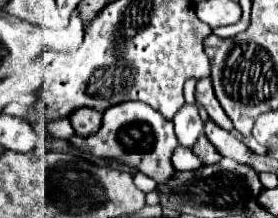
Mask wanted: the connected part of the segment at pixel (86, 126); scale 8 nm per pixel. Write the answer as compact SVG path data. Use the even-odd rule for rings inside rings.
M88 107L72 111L68 119L74 127L74 133L80 137L88 137L88 135L96 133L102 125L102 113L96 109L88 109Z

